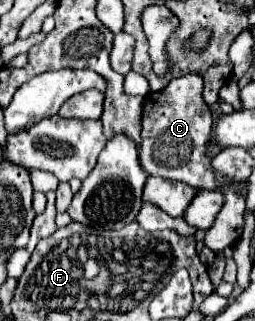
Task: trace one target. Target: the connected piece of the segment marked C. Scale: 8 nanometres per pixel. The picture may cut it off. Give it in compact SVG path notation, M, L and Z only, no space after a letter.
M197 72L183 78L175 78L167 88L145 96L143 128L139 160L149 176L161 176L167 180L181 180L199 190L215 190L217 180L207 156L209 140L213 134L213 114L203 100L203 76Z

